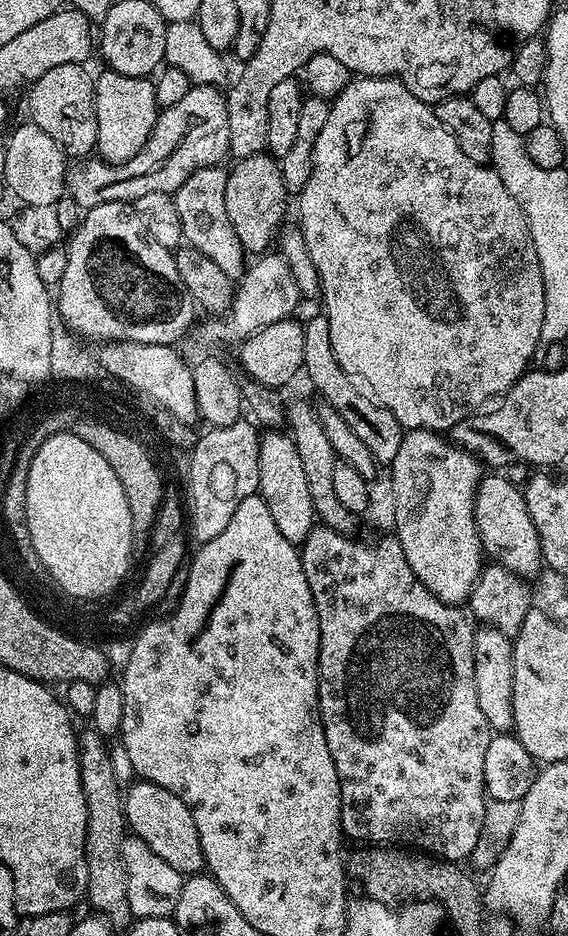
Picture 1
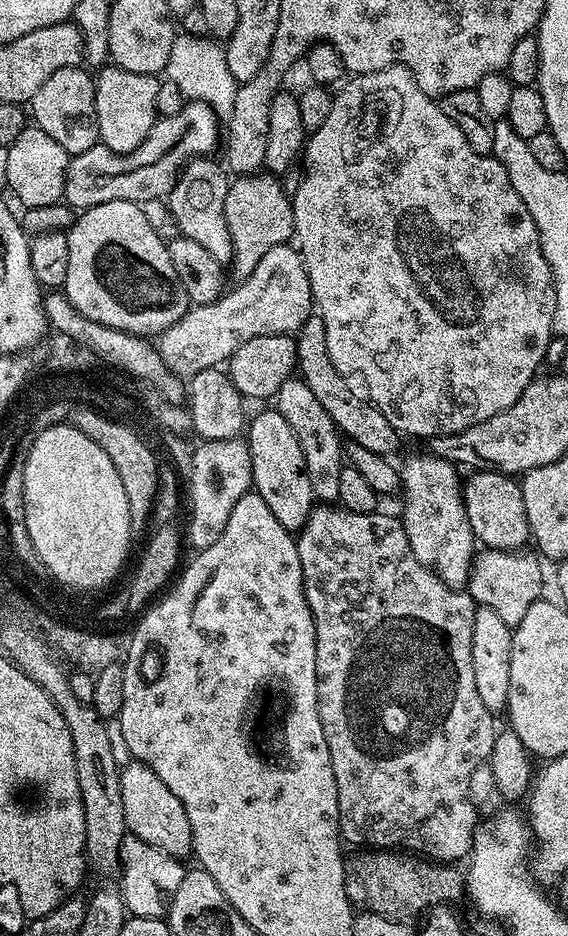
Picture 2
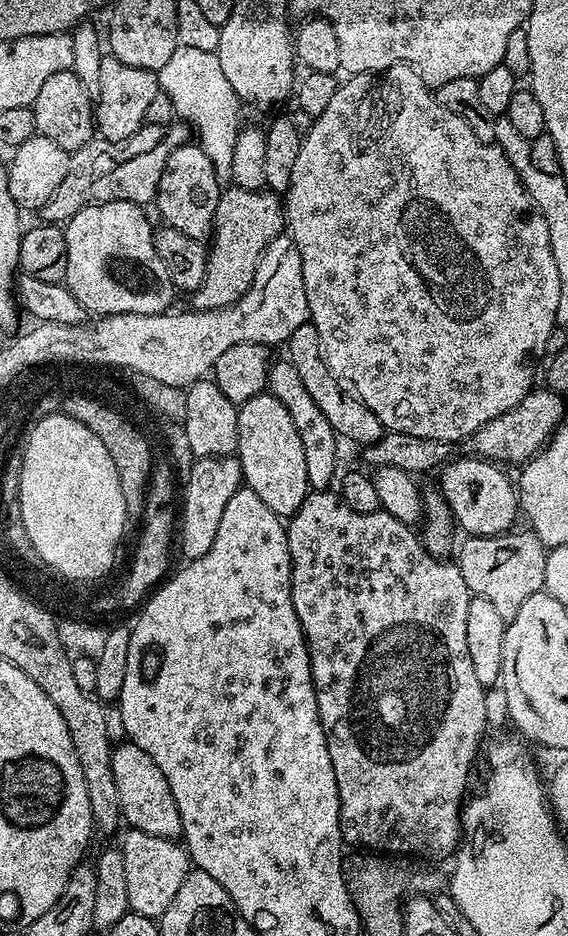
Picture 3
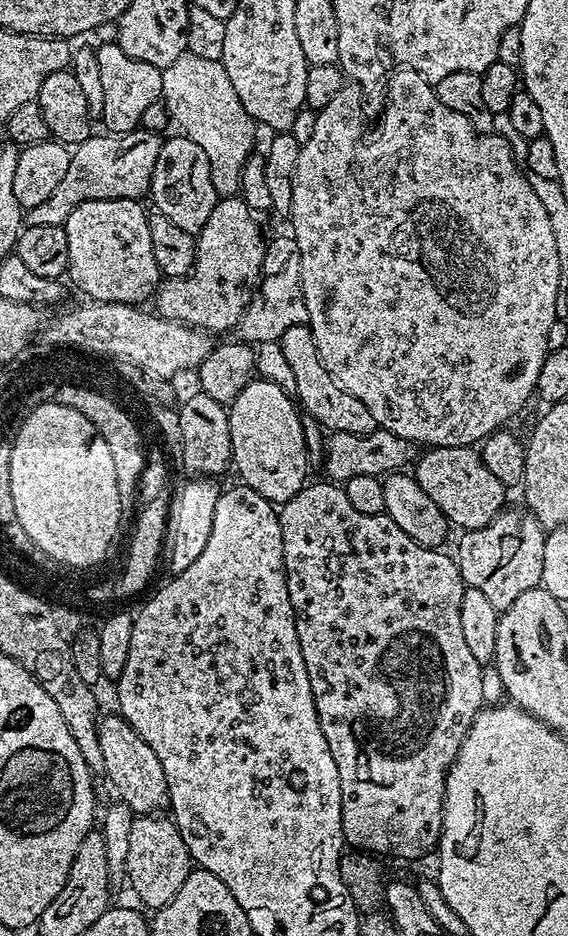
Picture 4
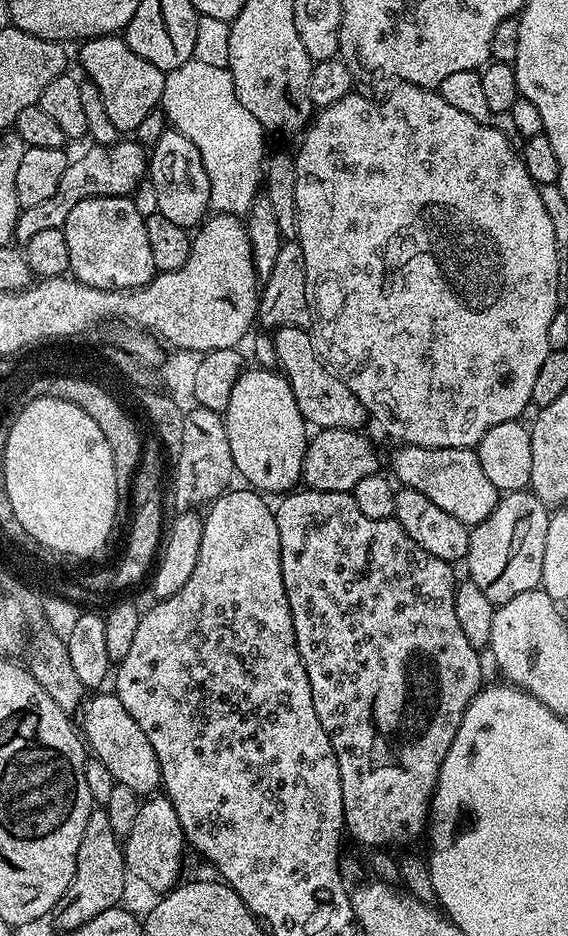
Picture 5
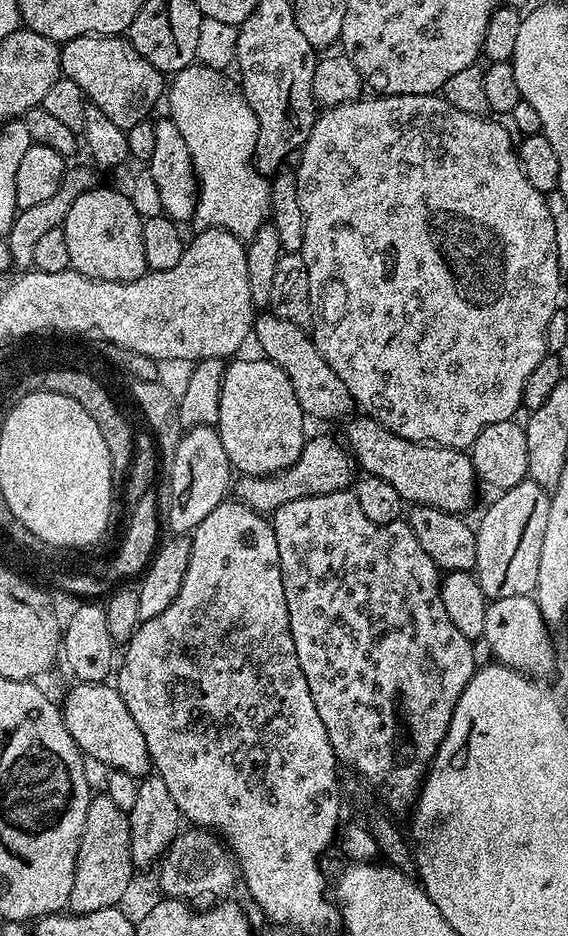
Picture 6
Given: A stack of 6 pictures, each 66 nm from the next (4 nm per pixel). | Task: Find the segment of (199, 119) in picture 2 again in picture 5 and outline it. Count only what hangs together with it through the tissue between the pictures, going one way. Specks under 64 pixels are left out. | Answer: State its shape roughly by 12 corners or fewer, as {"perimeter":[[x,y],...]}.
{"perimeter":[[135,139],[88,146],[42,206],[16,219],[17,241],[63,228],[86,198],[127,196],[149,153]]}

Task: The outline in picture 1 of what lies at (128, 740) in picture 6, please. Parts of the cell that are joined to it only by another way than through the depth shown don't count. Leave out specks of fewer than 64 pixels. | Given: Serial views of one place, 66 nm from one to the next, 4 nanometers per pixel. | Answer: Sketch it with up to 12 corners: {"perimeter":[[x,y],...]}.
{"perimeter":[[137,779],[124,798],[131,835],[182,874],[205,871],[194,814]]}

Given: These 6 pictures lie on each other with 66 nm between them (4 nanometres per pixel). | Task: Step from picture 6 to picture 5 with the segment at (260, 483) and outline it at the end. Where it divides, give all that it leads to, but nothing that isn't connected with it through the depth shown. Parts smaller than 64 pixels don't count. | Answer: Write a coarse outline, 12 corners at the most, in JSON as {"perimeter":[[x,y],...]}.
{"perimeter":[[355,428],[309,439],[302,484],[351,492],[381,471],[376,448]]}

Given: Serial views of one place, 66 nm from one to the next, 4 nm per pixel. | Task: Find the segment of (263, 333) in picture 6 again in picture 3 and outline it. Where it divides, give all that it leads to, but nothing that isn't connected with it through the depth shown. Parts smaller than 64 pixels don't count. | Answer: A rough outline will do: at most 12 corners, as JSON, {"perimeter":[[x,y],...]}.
{"perimeter":[[298,326],[286,342],[314,403],[337,437],[359,446],[386,429],[328,369],[318,330]]}

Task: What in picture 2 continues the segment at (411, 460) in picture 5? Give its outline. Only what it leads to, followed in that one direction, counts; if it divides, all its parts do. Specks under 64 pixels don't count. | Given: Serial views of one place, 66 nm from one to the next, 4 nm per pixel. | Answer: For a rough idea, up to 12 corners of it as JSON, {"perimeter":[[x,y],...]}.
{"perimeter":[[476,470],[462,491],[484,548],[529,543],[519,483]]}

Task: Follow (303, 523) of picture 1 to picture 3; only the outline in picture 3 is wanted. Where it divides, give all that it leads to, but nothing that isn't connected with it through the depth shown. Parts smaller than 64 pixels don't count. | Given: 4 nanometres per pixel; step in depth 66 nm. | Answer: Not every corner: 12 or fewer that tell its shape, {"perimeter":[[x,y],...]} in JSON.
{"perimeter":[[265,390],[239,405],[243,483],[290,518],[310,491],[286,406]]}

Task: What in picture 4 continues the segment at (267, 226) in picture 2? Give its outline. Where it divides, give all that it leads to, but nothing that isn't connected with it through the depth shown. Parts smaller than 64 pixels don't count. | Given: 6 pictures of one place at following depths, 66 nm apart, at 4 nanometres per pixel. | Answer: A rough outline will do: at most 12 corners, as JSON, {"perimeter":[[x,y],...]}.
{"perimeter":[[217,199],[196,262],[161,283],[159,315],[209,334],[239,325],[266,236]]}

